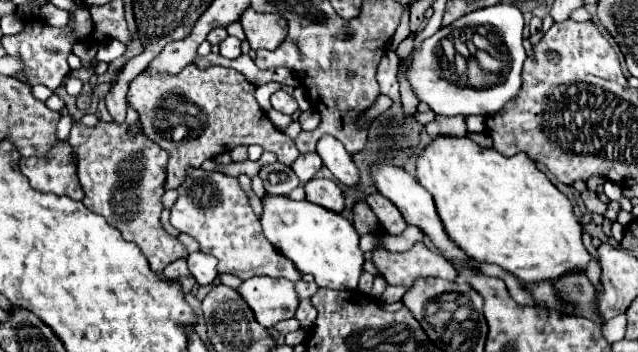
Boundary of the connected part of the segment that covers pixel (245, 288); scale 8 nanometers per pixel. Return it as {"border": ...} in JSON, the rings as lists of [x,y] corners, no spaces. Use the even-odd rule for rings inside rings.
{"border":[[[253,276],[239,286],[239,294],[253,310],[255,320],[265,328],[293,318],[299,306],[295,286],[289,280]]]}

